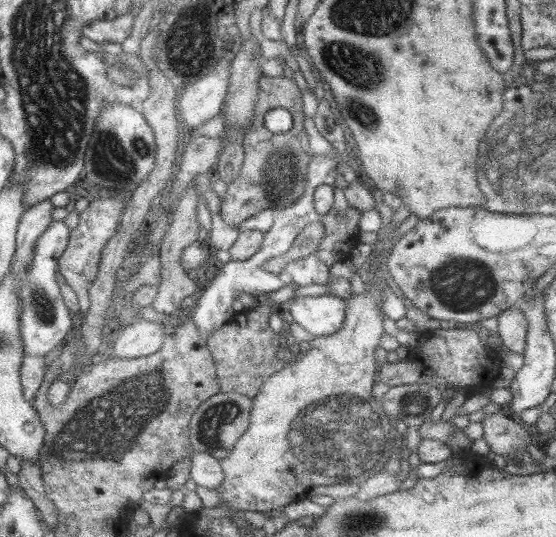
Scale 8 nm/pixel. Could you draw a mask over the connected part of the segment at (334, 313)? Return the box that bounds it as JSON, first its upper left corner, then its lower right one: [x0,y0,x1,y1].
[290,294,346,337]

